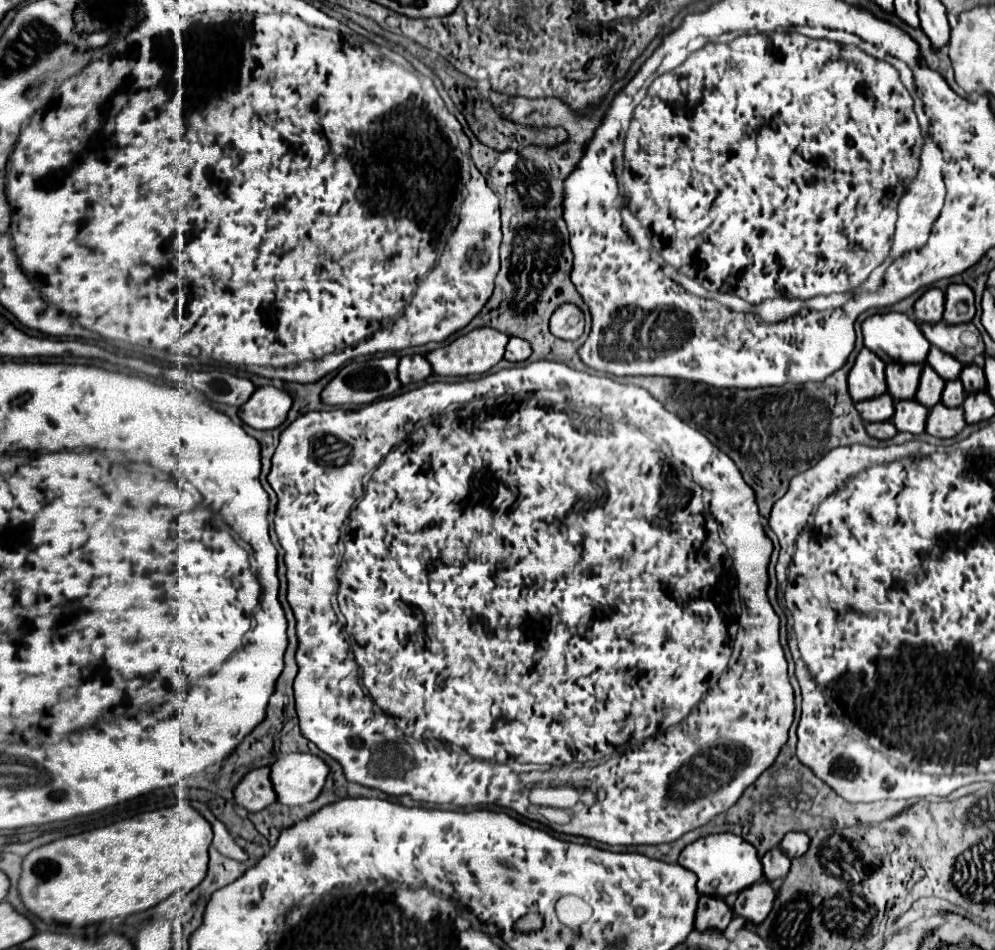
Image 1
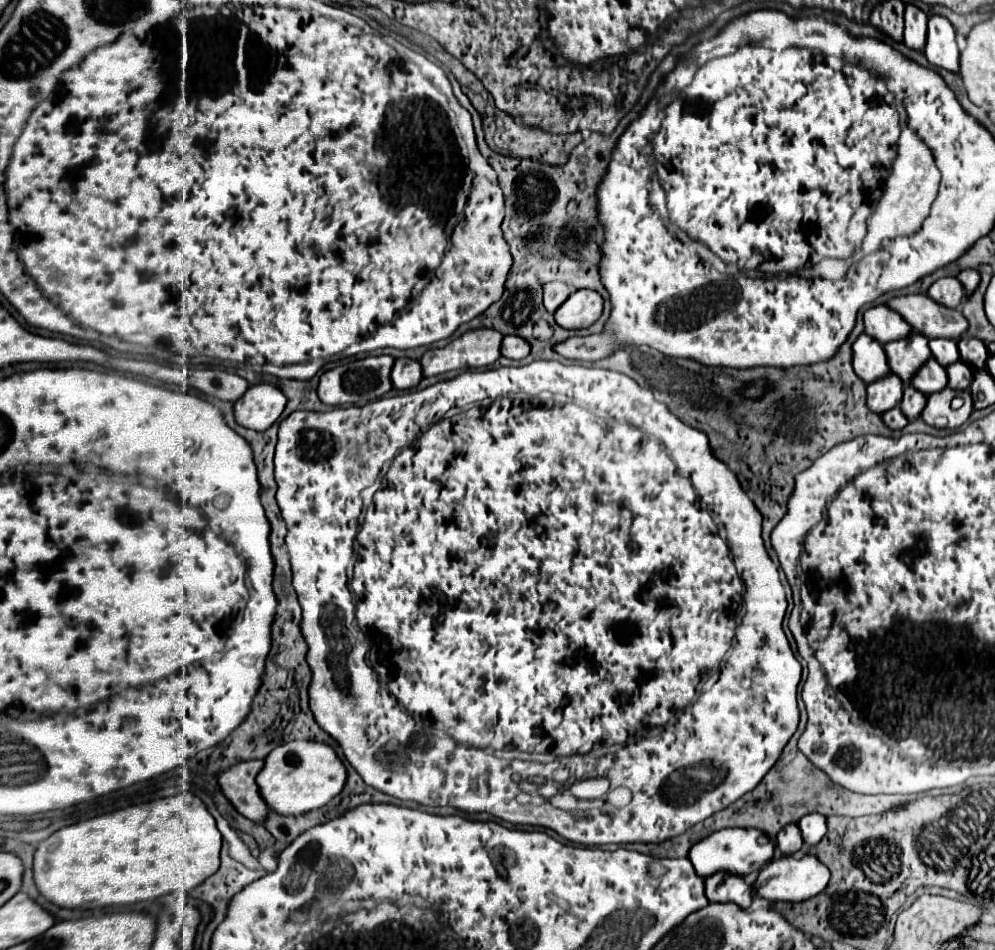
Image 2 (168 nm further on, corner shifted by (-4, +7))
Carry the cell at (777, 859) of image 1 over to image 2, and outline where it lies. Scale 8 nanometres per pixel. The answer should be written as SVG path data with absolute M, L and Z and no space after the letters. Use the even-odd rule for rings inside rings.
M787 825L777 837L775 837L775 845L781 851L781 855L793 855L803 847L803 839L801 833L797 829L797 825Z

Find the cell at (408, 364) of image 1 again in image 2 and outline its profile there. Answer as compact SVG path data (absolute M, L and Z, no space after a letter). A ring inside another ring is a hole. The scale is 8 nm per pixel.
M397 359L391 371L391 381L395 389L411 389L417 387L419 381L423 379L423 369L421 363L415 359Z

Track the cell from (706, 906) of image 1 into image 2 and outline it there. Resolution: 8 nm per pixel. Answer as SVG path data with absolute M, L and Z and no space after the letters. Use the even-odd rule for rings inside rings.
M715 873L713 877L707 877L705 895L709 903L735 903L741 909L747 909L753 899L753 891L743 877L735 877L731 873Z

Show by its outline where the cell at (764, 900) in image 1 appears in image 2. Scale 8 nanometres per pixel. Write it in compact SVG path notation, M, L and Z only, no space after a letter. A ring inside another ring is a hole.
M809 853L803 855L787 855L773 859L767 867L761 869L757 881L753 883L753 893L767 901L805 901L825 889L829 883L829 869Z

